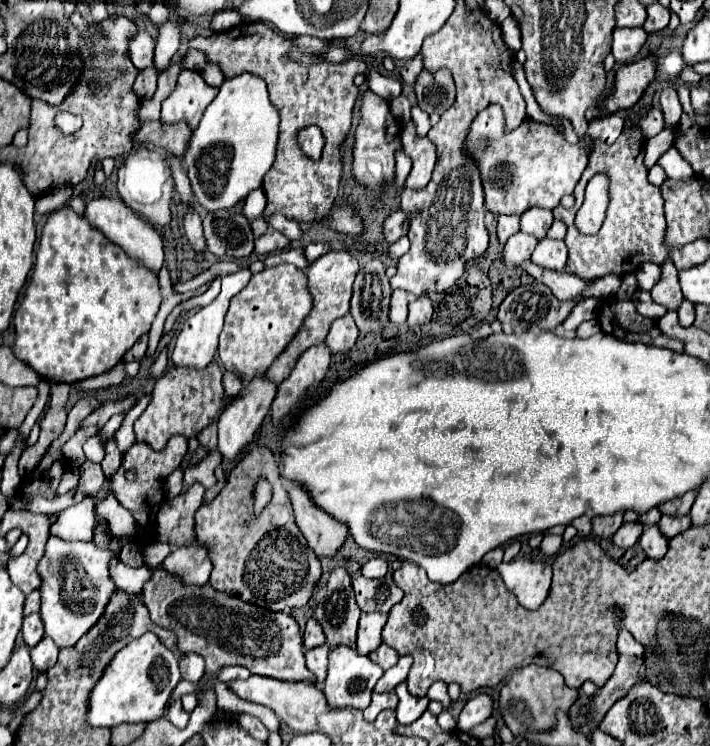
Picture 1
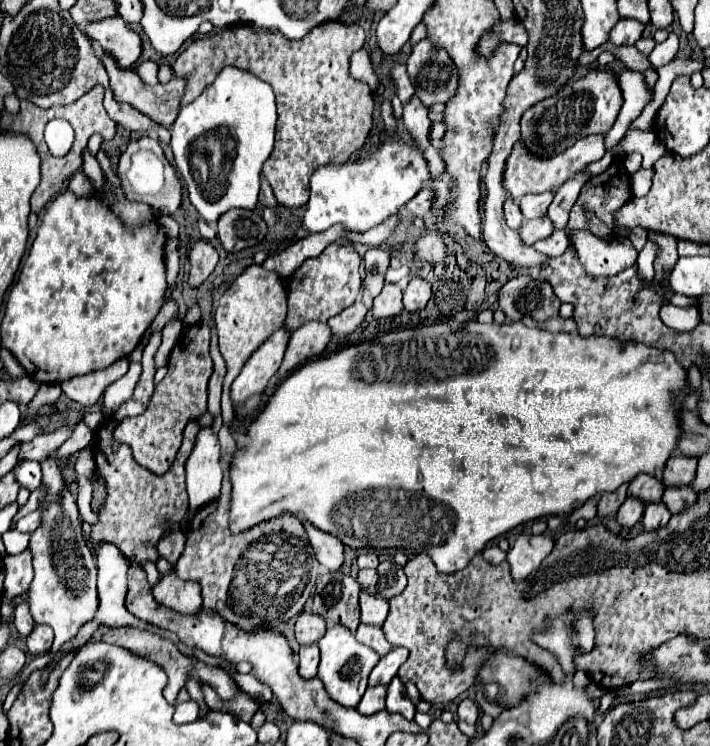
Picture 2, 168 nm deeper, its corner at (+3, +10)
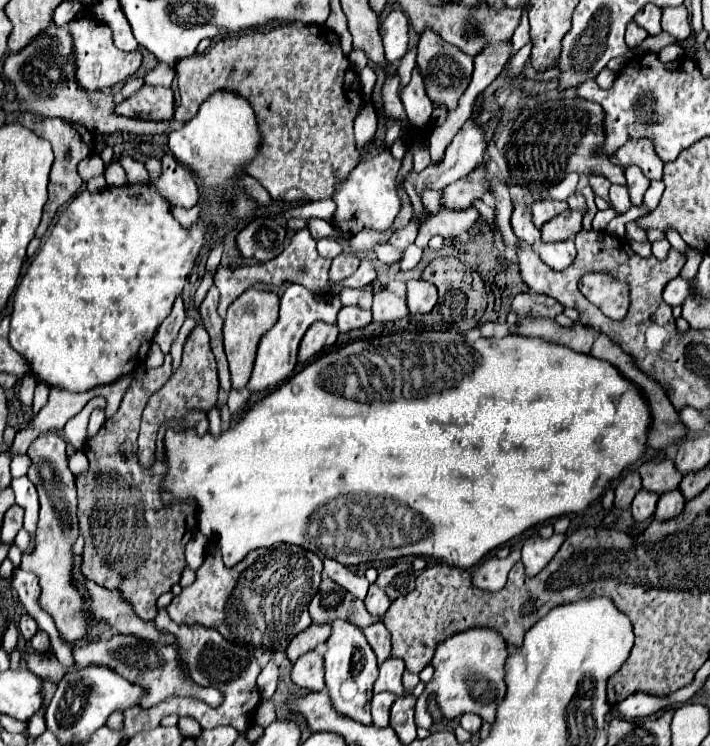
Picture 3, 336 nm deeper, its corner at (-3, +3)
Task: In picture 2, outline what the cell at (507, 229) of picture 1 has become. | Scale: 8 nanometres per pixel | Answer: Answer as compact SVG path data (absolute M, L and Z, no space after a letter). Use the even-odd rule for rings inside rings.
M508 198L506 202L504 202L504 216L506 216L506 224L508 224L508 228L512 228L512 230L518 230L520 226L522 226L522 212L520 212L520 208L518 208L518 204L512 200L512 198Z

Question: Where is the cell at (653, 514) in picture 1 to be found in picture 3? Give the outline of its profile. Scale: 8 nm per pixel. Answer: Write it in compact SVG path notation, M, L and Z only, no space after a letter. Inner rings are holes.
M664 457L662 461L646 461L640 465L638 471L642 477L642 487L658 495L676 489L678 483L682 481L682 473L674 469L672 459L668 457Z

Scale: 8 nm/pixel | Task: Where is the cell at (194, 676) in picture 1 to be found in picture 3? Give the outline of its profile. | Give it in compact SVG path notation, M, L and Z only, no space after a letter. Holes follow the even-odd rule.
M270 661L262 673L258 675L258 689L260 689L260 695L264 699L270 699L276 691L276 685L278 685L278 665L274 661Z

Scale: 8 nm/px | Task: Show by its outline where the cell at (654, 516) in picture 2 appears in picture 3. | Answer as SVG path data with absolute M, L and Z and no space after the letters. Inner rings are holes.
M674 489L672 493L664 493L664 495L660 495L660 501L658 501L654 517L656 519L672 519L672 517L682 513L684 503L686 501L684 501L684 495L680 493L680 489Z

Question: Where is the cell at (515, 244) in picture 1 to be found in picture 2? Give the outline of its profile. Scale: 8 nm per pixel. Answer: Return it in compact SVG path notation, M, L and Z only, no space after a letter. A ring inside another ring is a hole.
M544 216L544 218L536 218L536 220L526 220L522 226L520 226L520 238L524 244L534 244L546 236L550 236L554 230L552 222Z

